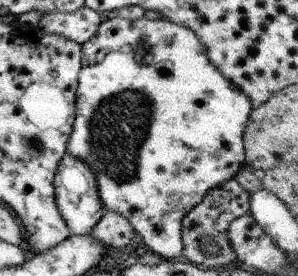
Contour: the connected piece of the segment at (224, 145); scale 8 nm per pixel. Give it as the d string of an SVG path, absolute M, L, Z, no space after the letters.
M119 16L113 19L106 19L98 25L97 33L92 35L88 42L82 43L82 67L78 71L77 89L74 105L74 123L68 137L65 153L72 155L72 159L80 159L88 171L92 171L92 177L96 179L96 189L98 199L103 205L103 209L112 211L116 215L122 215L132 231L137 234L136 240L140 240L149 252L156 253L161 260L178 260L182 255L181 243L181 222L184 215L195 207L204 198L204 193L218 183L234 178L234 175L244 167L244 151L242 135L246 129L248 117L252 111L250 99L244 97L242 93L238 95L238 89L234 89L206 59L204 47L196 39L196 35L180 25L172 25L168 19L161 17L150 21L136 19L136 21L127 21Z

